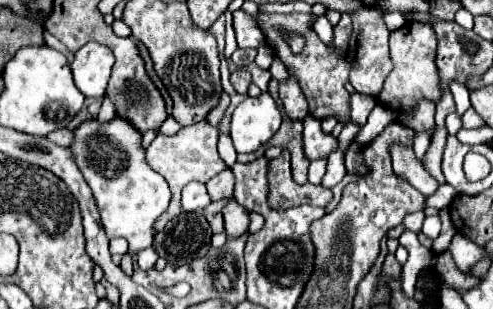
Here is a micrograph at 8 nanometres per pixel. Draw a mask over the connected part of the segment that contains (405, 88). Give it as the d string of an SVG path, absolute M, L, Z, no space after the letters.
M407 22L399 30L391 32L389 38L389 48L391 48L391 60L393 60L393 72L387 76L385 86L381 94L377 96L377 104L383 108L391 108L395 112L409 112L417 106L421 98L437 102L441 100L441 84L437 76L437 66L435 66L435 50L437 50L437 38L433 38L435 32L427 24L417 24L417 22Z

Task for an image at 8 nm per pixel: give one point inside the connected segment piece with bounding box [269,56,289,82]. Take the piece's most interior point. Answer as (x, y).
(279, 73)

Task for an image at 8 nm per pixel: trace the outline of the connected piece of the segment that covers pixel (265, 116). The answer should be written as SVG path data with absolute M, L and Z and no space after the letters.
M263 92L257 98L245 98L233 112L231 120L231 138L237 152L255 152L261 144L265 144L281 126L281 112L277 102L271 98L269 92Z

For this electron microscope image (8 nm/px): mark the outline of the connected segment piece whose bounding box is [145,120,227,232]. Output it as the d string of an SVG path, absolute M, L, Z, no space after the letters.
M201 120L189 128L181 128L173 136L157 134L155 140L149 144L149 148L145 150L145 160L155 172L159 172L167 180L171 188L171 204L163 212L163 216L155 222L155 232L161 232L161 228L165 228L165 224L171 218L179 216L179 198L181 198L181 190L185 184L189 184L191 180L207 182L227 168L225 162L217 154L217 128L211 126L207 120Z

